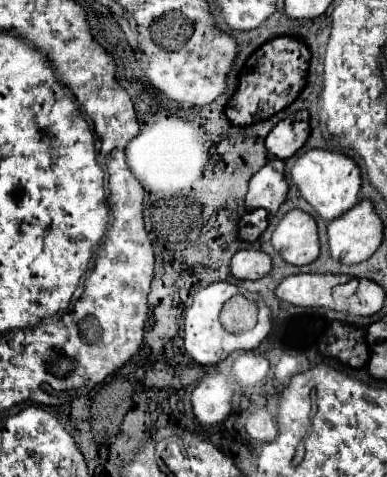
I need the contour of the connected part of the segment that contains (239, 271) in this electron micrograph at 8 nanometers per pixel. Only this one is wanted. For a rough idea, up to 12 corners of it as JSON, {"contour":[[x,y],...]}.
{"contour":[[259,249],[233,255],[231,271],[239,279],[261,279],[271,257]]}

